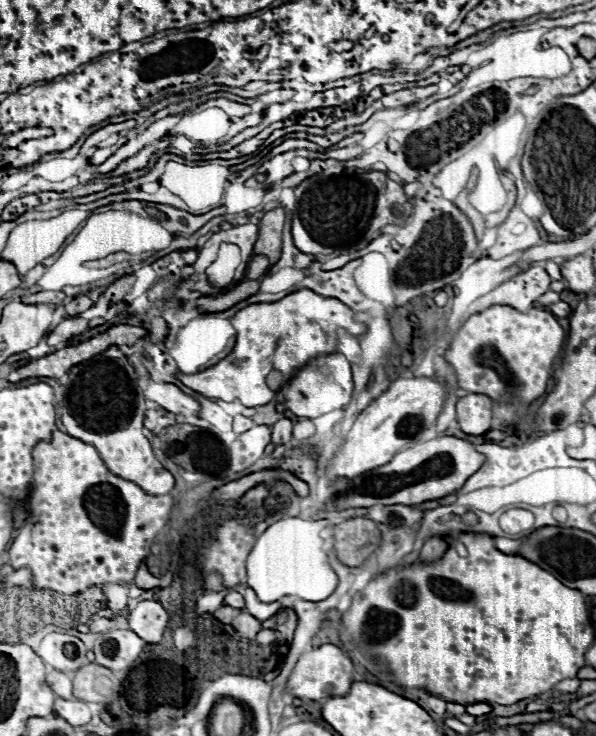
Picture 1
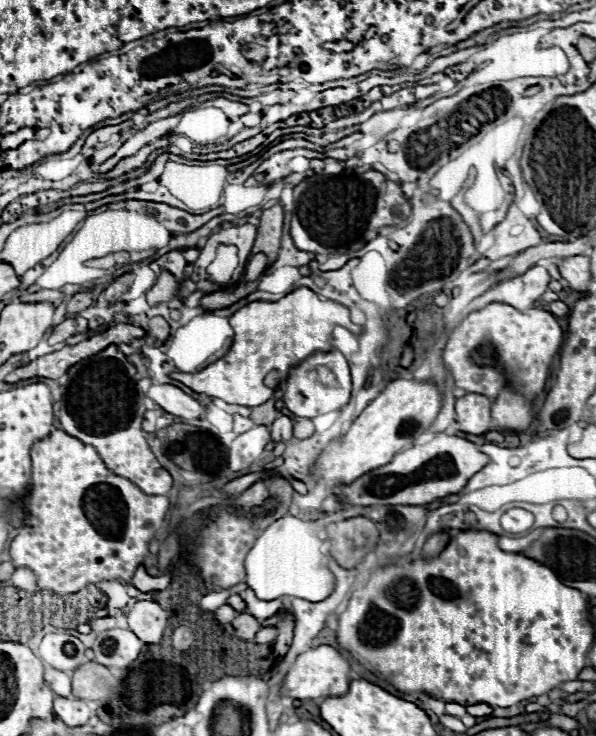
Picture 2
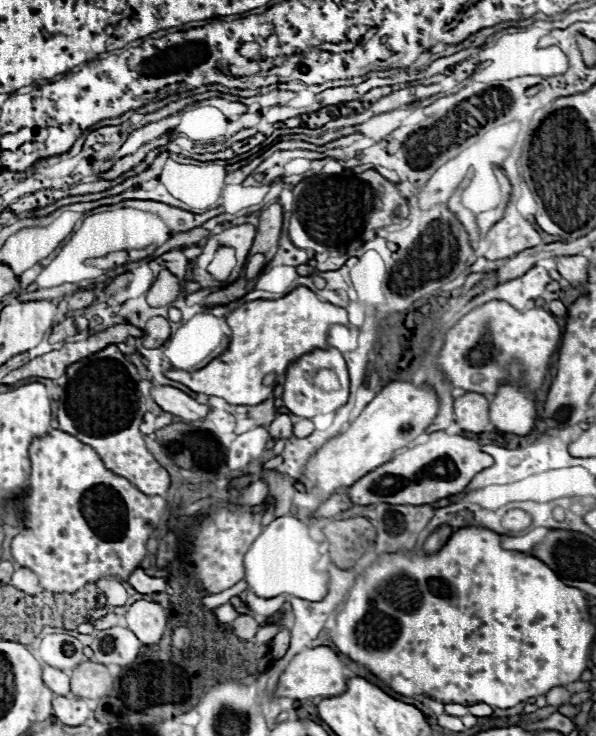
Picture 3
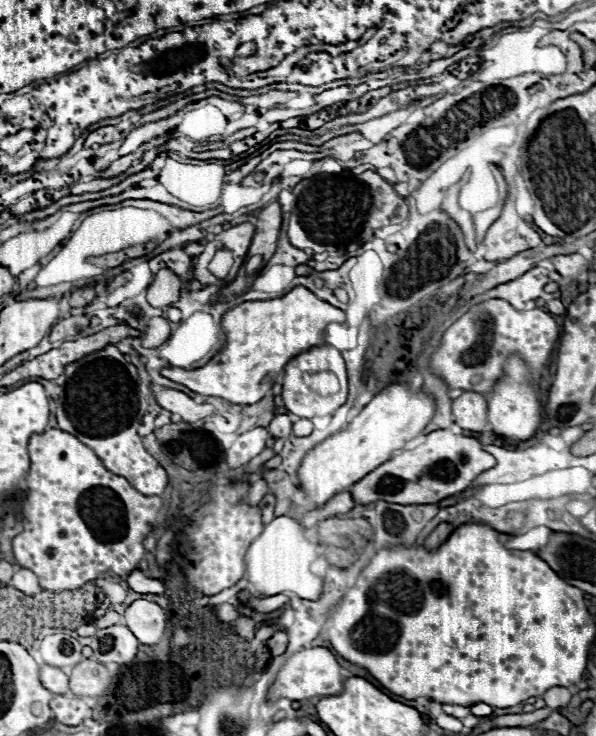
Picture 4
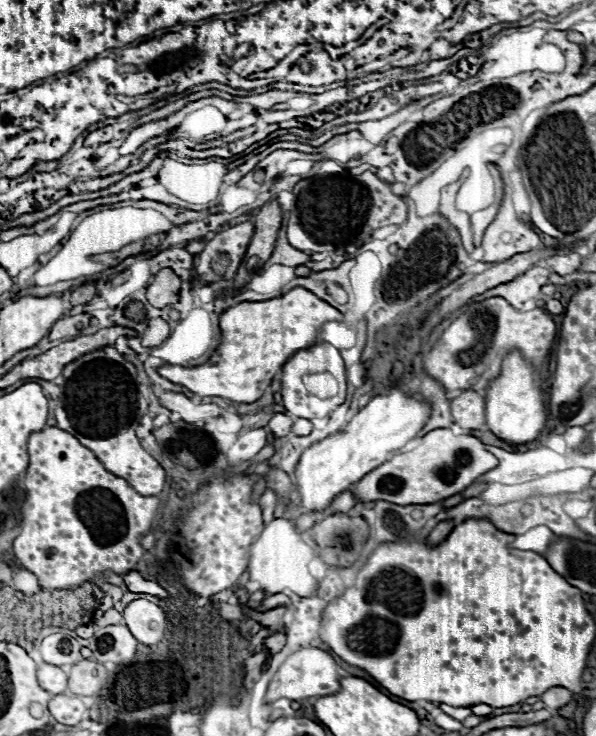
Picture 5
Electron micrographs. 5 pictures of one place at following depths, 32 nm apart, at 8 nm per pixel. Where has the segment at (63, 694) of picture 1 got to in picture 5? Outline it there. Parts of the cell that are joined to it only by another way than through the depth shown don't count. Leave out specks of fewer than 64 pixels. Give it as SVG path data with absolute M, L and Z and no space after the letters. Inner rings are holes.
M46 662L38 664L38 684L50 694L64 694L68 690L64 670Z

